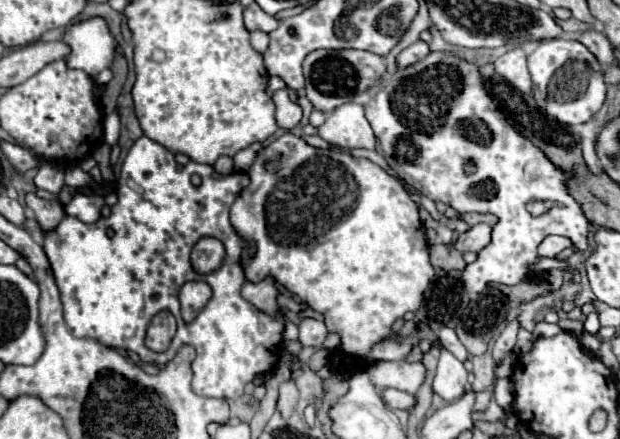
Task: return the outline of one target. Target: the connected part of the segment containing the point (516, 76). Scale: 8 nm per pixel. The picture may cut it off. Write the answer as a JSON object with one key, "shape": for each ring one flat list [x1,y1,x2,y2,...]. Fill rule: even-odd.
{"shape":[[513,48,495,60,495,72,503,76,511,86,529,94,531,92,531,76,527,70,527,54,523,48]]}

